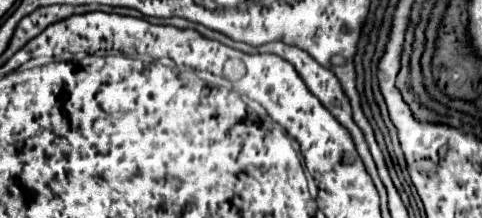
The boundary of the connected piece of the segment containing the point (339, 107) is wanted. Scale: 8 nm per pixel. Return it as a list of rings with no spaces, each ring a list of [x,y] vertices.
[[[166,19],[166,21],[162,21],[162,23],[168,23],[168,25],[174,25],[174,27],[180,27],[180,29],[194,29],[194,31],[198,31],[198,33],[202,33],[204,37],[208,37],[208,39],[216,39],[216,41],[220,41],[220,43],[224,43],[224,45],[228,45],[228,47],[232,47],[232,49],[238,49],[238,51],[244,51],[244,53],[274,53],[274,55],[278,55],[278,57],[282,57],[282,59],[286,59],[286,61],[290,61],[294,67],[296,67],[296,71],[298,71],[298,75],[304,79],[304,83],[308,85],[308,89],[322,101],[322,105],[352,133],[352,139],[354,139],[354,143],[356,143],[356,149],[358,149],[358,153],[360,153],[360,157],[362,157],[362,161],[364,161],[364,165],[366,165],[366,169],[368,169],[368,173],[370,173],[370,177],[372,177],[372,181],[376,181],[376,177],[378,177],[378,171],[376,171],[376,165],[374,165],[374,159],[372,159],[372,155],[370,155],[370,149],[368,149],[368,143],[366,143],[366,139],[364,139],[364,133],[362,133],[362,129],[354,123],[354,119],[352,119],[352,107],[350,107],[350,101],[348,101],[348,97],[346,97],[346,93],[344,93],[344,89],[342,89],[342,85],[340,85],[340,81],[338,81],[338,77],[330,71],[330,69],[326,69],[326,67],[322,67],[320,63],[316,63],[316,59],[314,57],[310,57],[306,51],[302,51],[302,49],[298,49],[298,47],[290,47],[290,45],[284,45],[284,43],[268,43],[268,45],[262,45],[262,47],[250,47],[250,45],[246,45],[246,43],[238,43],[238,41],[232,41],[232,39],[228,39],[226,35],[222,35],[222,33],[218,33],[218,31],[212,31],[212,29],[206,29],[204,25],[196,25],[196,23],[192,23],[192,21],[186,21],[186,19]]]

